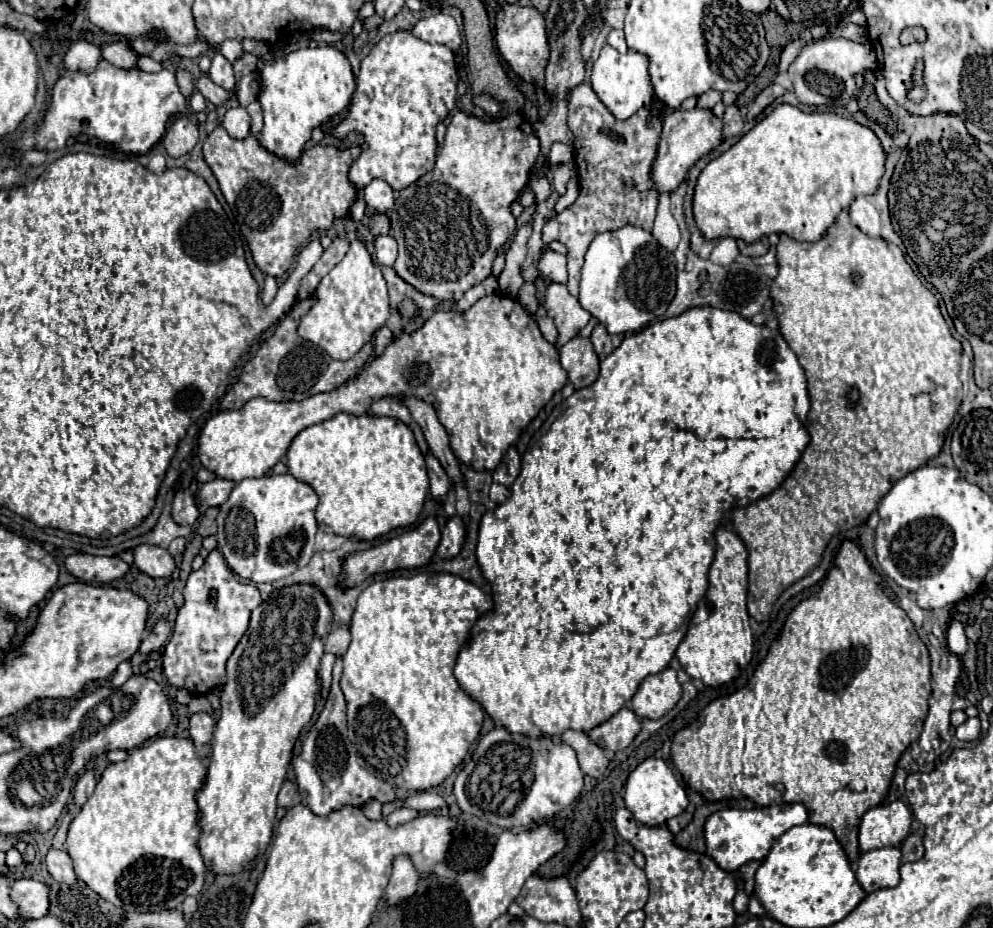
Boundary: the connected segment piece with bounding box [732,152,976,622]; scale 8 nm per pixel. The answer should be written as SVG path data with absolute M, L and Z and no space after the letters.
M898 152L886 158L886 172L880 180L880 188L876 194L868 196L882 216L884 240L874 240L860 232L850 222L846 210L840 212L818 242L798 242L780 234L776 252L778 276L774 278L770 294L780 322L780 332L798 356L798 362L808 378L812 402L808 432L812 440L788 480L778 490L746 508L734 510L732 516L734 530L748 550L748 612L756 622L764 622L778 596L820 564L824 548L834 534L864 524L896 480L938 456L948 426L952 420L954 425L958 418L958 408L962 418L968 413L963 410L962 403L960 405L964 402L960 380L968 380L969 390L970 386L976 386L974 380L969 380L973 371L972 348L960 334L956 334L956 338L964 344L963 356L962 344L950 334L948 325L953 328L954 324L942 297L920 274L890 224L886 192L896 160Z

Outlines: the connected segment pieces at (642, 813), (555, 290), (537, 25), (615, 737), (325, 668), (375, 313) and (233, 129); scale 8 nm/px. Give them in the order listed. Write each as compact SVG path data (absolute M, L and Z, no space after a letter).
M646 758L628 776L626 786L624 786L624 802L626 802L626 808L632 812L632 816L636 816L638 822L642 822L646 826L662 826L670 818L684 812L684 808L688 806L688 796L686 796L684 788L678 784L674 770L668 768L668 764L664 760Z
M550 284L544 298L544 308L550 318L554 318L554 324L558 328L558 346L562 346L568 338L568 334L578 334L582 326L590 320L590 314L578 304L578 300L566 290L566 284Z
M498 2L496 8L496 46L502 54L502 58L510 64L514 74L522 78L524 82L534 82L536 86L544 88L544 70L550 56L550 44L546 36L546 20L544 16L532 8L532 6L520 6L520 4L508 4Z
M624 706L610 720L592 728L588 736L600 748L616 752L616 750L624 750L636 738L638 732L640 732L640 718L630 708Z
M326 652L324 658L322 658L322 664L320 664L320 696L326 700L328 696L328 690L330 690L330 680L332 680L332 666L334 666L334 654Z
M352 238L344 260L334 266L326 278L322 278L314 296L318 300L302 318L298 334L304 340L310 340L316 346L324 348L334 360L352 358L368 340L372 340L374 332L386 324L386 318L390 314L386 280L380 268L372 262L372 256L366 250L364 242L356 238Z
M236 106L236 108L230 108L222 120L222 126L226 128L226 132L232 136L232 138L246 138L248 132L250 132L250 116L246 112L246 108L242 106Z

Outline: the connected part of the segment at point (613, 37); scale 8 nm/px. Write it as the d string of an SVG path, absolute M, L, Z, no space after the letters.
M612 30L612 32L608 34L608 44L610 44L612 48L616 48L618 52L626 52L626 50L628 50L628 46L626 46L626 42L624 42L624 32L622 32L622 30Z

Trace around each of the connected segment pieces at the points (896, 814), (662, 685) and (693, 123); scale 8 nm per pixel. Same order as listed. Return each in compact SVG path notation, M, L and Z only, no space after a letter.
M900 800L888 806L870 808L860 822L860 850L868 852L868 848L886 848L886 846L900 846L902 840L910 832L910 810Z
M666 668L658 674L646 676L630 700L632 710L640 718L660 718L670 712L682 696L680 682L676 680L676 670Z
M708 108L692 110L668 110L662 124L662 140L658 146L658 156L652 164L652 180L660 192L672 192L686 178L694 162L714 150L722 142L722 118L714 116Z

